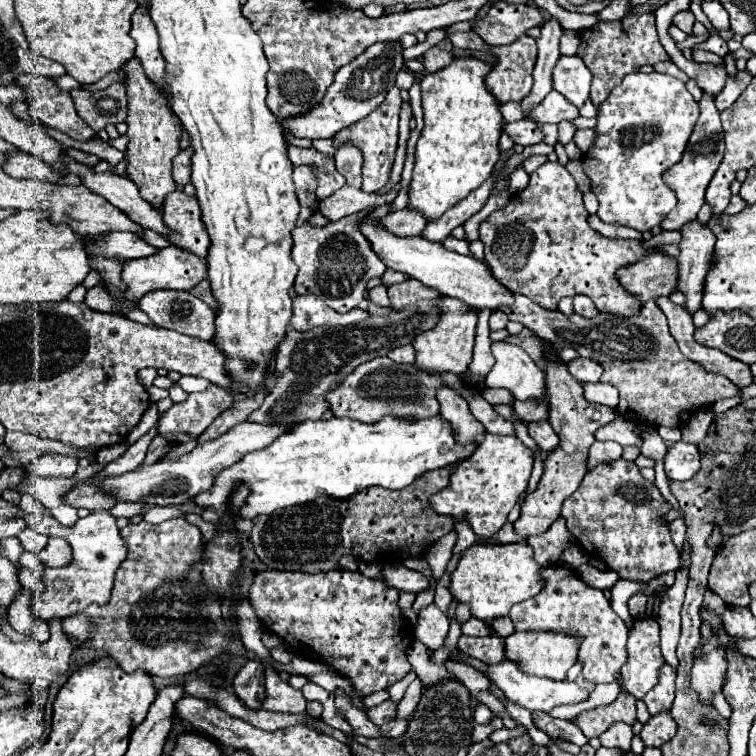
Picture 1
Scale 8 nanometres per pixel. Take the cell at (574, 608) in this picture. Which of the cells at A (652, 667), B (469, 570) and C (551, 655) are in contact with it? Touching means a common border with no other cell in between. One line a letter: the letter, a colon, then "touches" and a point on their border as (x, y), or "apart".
A: touches (626, 651)
B: touches (534, 595)
C: touches (557, 631)

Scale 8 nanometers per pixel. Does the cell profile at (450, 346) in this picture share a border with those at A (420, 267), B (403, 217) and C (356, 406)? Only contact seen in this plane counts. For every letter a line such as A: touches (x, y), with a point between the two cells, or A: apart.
A: touches (460, 300)
B: apart
C: touches (420, 368)

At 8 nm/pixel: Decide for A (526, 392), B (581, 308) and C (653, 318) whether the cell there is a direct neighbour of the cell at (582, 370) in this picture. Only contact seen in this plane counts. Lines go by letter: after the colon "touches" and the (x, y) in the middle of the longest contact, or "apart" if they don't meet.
A: apart
B: apart
C: touches (595, 361)

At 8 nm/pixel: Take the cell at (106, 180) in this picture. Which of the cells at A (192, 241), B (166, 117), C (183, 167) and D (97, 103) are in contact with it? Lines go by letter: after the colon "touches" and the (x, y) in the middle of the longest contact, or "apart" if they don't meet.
A: touches (164, 221)
B: touches (141, 194)
C: apart
D: apart

